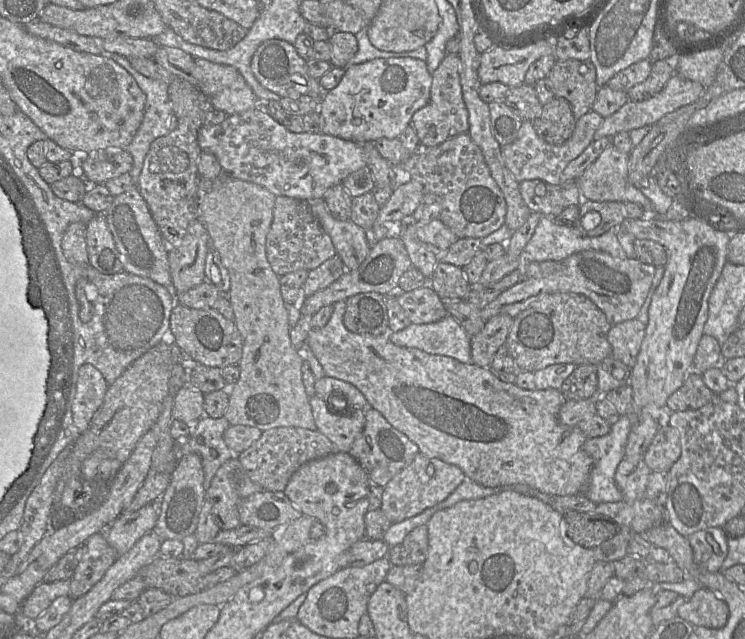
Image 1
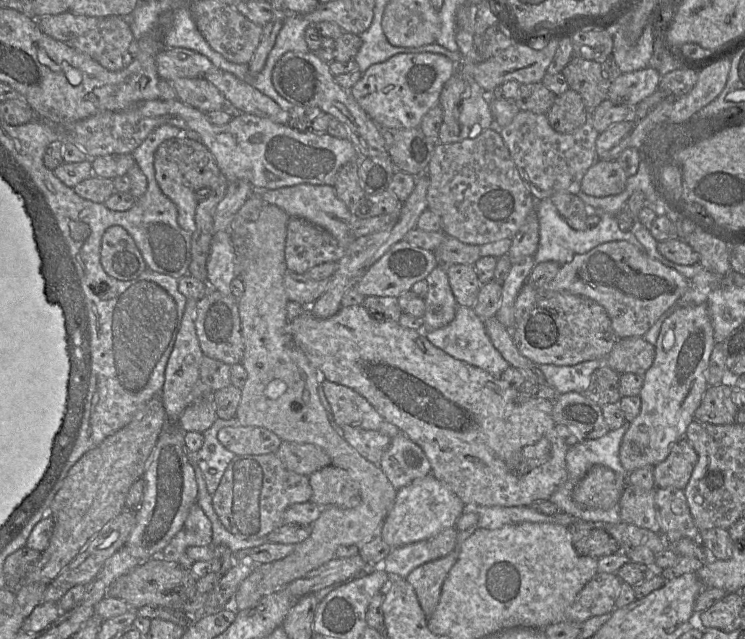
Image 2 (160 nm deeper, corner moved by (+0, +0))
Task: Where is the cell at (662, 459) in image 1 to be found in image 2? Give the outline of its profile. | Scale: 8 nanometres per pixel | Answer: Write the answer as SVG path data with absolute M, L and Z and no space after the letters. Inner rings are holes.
M687 438L674 443L668 457L654 466L655 488L684 490L698 462L698 454Z

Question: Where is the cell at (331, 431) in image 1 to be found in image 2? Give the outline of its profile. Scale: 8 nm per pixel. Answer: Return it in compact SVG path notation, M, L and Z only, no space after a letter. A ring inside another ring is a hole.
M337 426L340 435L370 462L379 465L382 454L388 448L391 438L374 430L360 427Z

